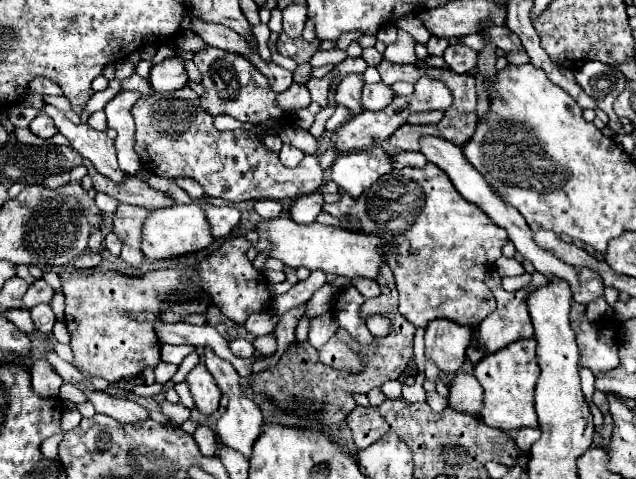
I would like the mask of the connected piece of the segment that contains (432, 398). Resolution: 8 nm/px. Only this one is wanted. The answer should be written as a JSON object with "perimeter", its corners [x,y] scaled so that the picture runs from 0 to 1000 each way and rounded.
{"perimeter":[[[670,818],[670,839],[682,860],[692,860],[704,848],[704,835],[698,827],[692,827],[689,818]]]}

